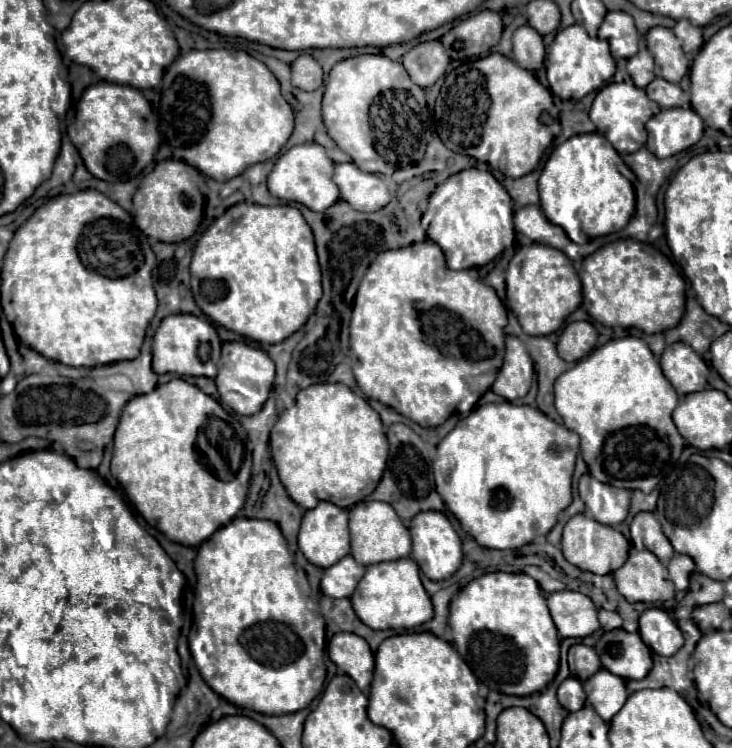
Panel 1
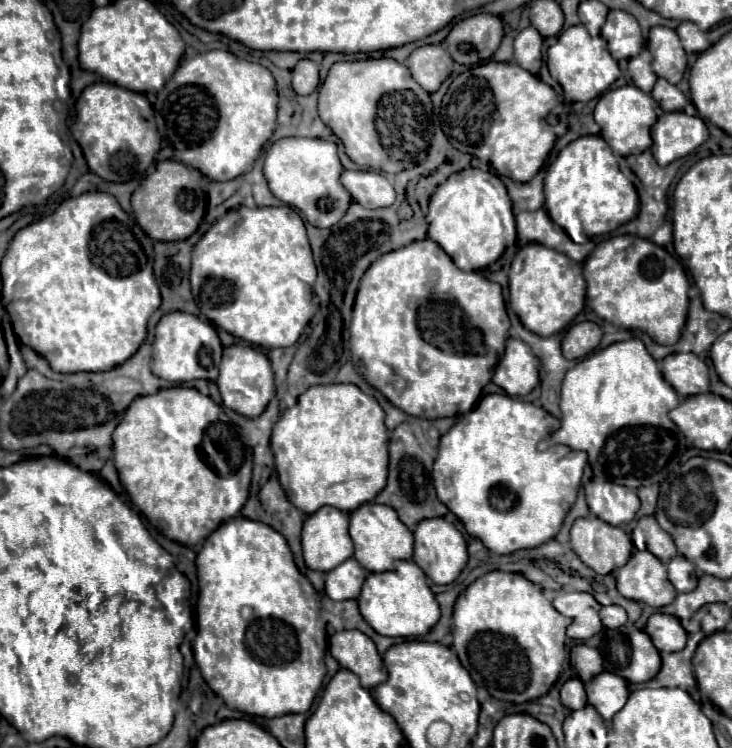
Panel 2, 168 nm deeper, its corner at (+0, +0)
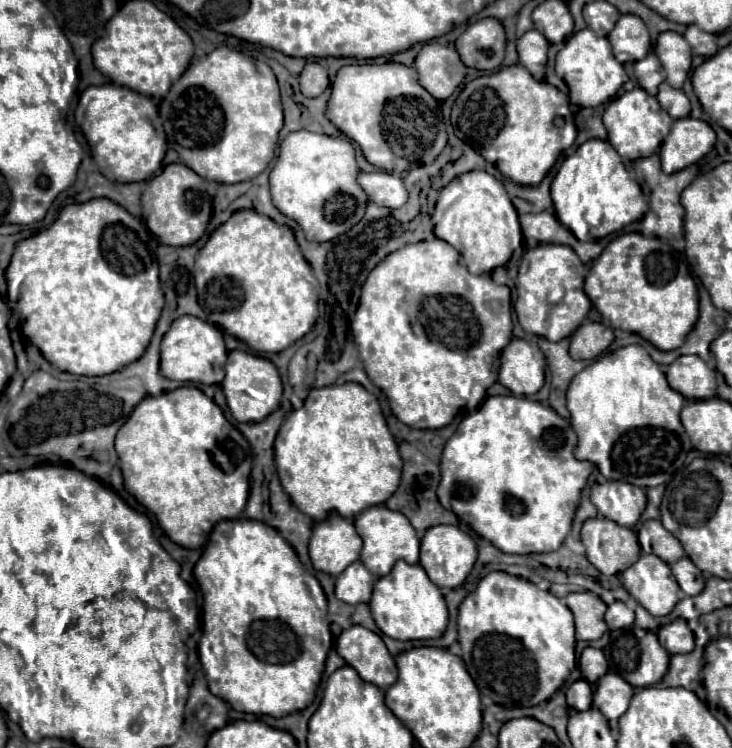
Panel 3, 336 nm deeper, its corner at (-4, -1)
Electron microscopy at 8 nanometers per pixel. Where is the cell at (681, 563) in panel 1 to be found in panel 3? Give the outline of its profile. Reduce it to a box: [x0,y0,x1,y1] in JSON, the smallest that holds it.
[671,557,705,595]

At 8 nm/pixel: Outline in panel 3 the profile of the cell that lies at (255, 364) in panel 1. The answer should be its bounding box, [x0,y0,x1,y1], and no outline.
[223,351,283,423]

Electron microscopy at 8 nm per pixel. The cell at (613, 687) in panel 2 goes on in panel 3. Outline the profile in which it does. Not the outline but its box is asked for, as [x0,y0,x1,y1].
[593,673,633,719]

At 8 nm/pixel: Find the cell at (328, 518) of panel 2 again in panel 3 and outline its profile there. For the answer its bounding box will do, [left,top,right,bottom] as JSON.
[309,513,363,575]

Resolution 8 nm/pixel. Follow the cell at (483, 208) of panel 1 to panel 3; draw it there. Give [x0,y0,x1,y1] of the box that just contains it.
[431,171,522,273]

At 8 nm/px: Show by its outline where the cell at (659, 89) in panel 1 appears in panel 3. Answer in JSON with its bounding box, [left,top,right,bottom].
[657,83,691,119]

